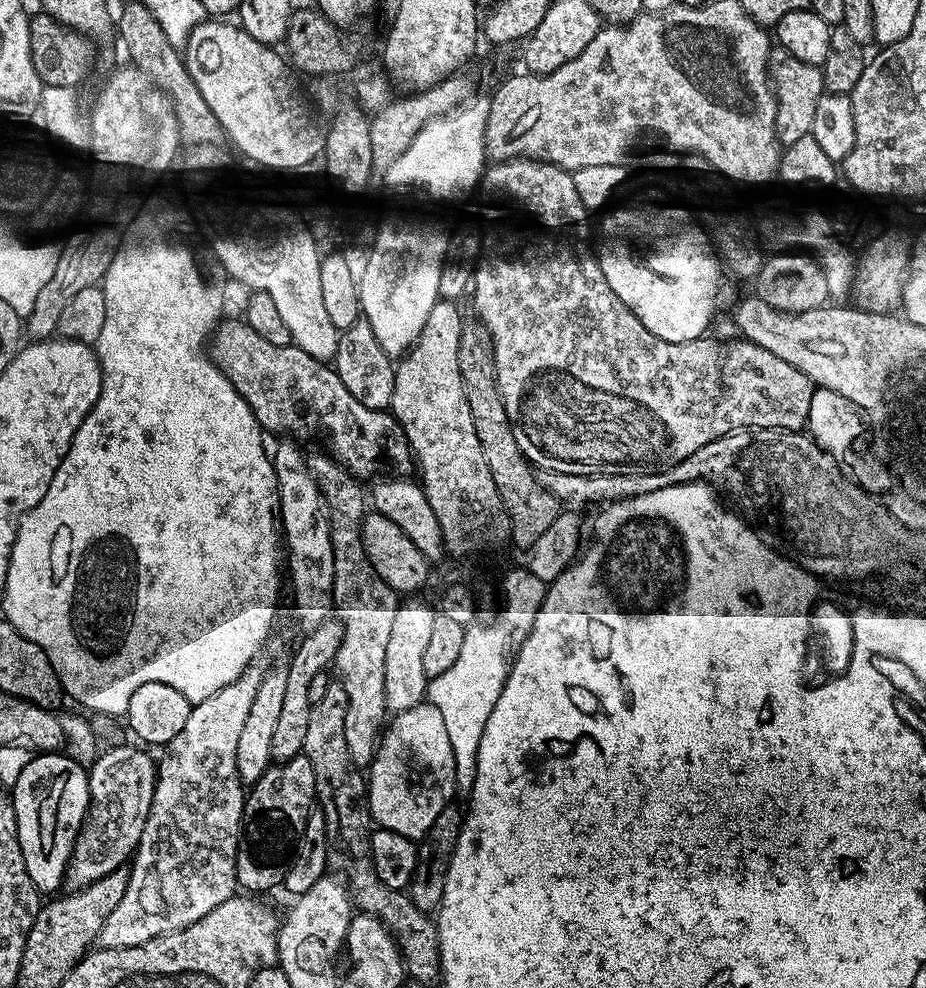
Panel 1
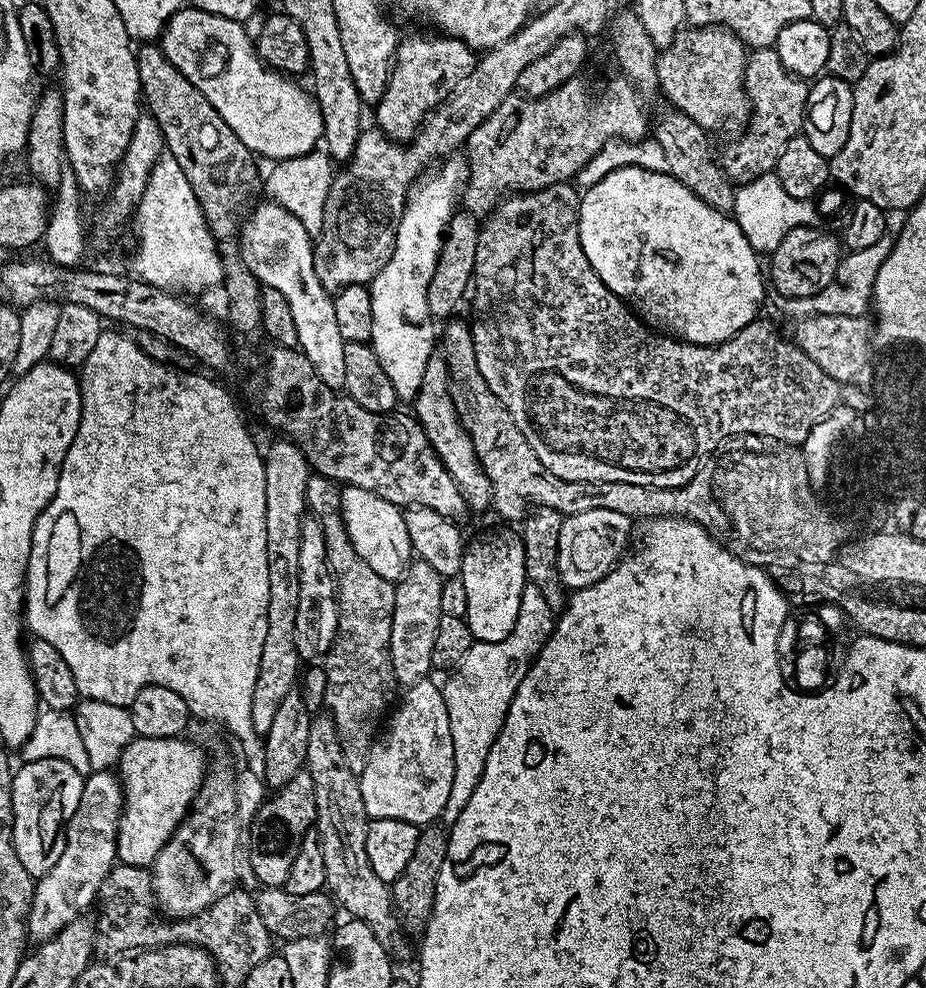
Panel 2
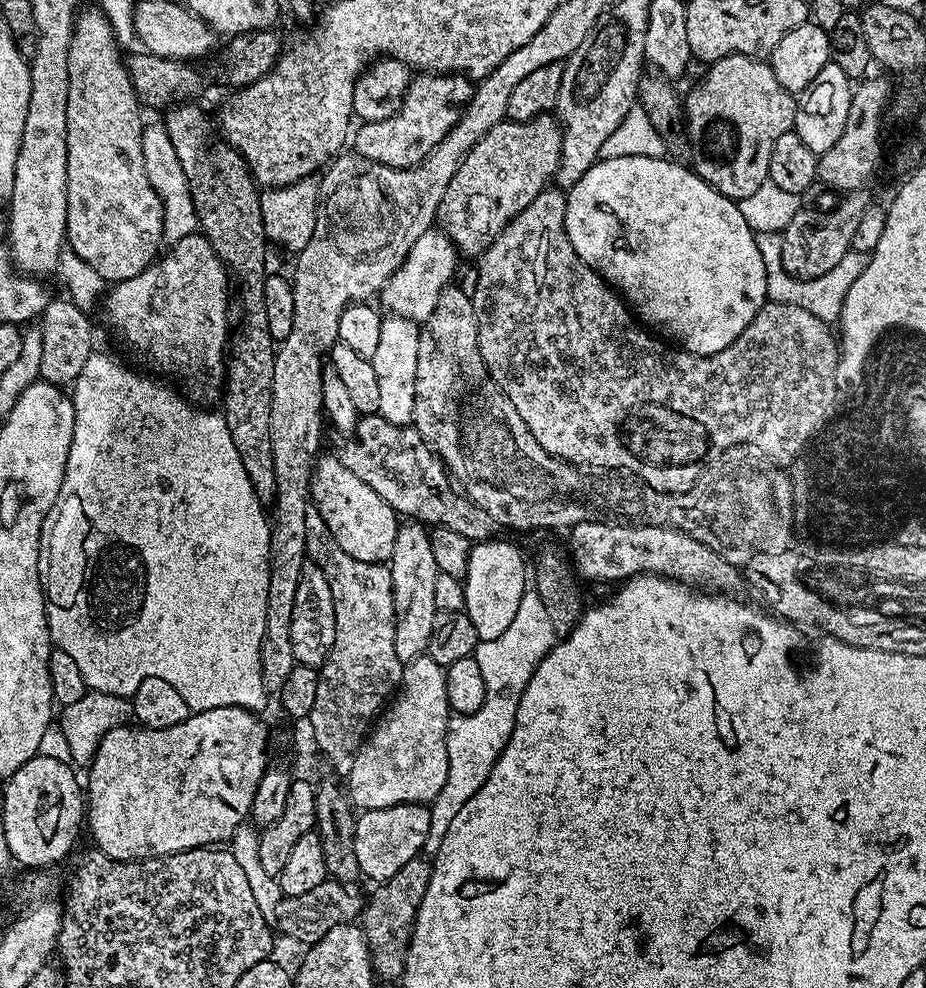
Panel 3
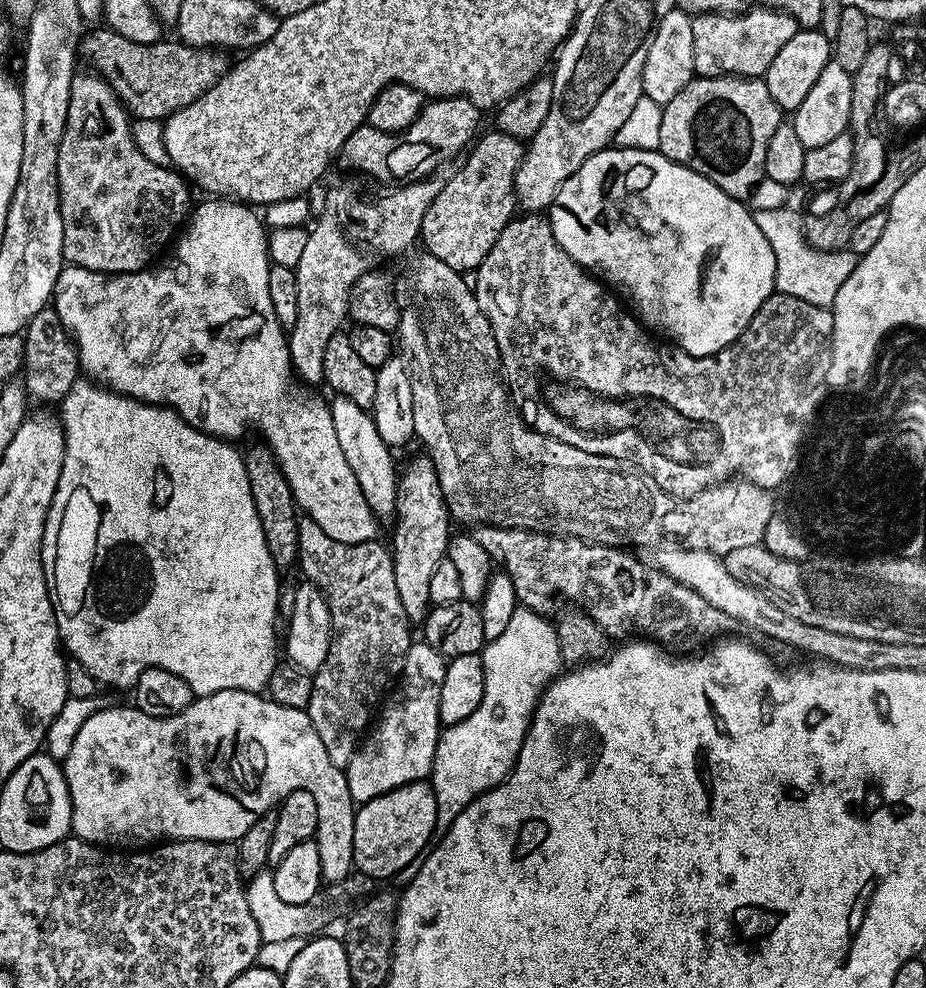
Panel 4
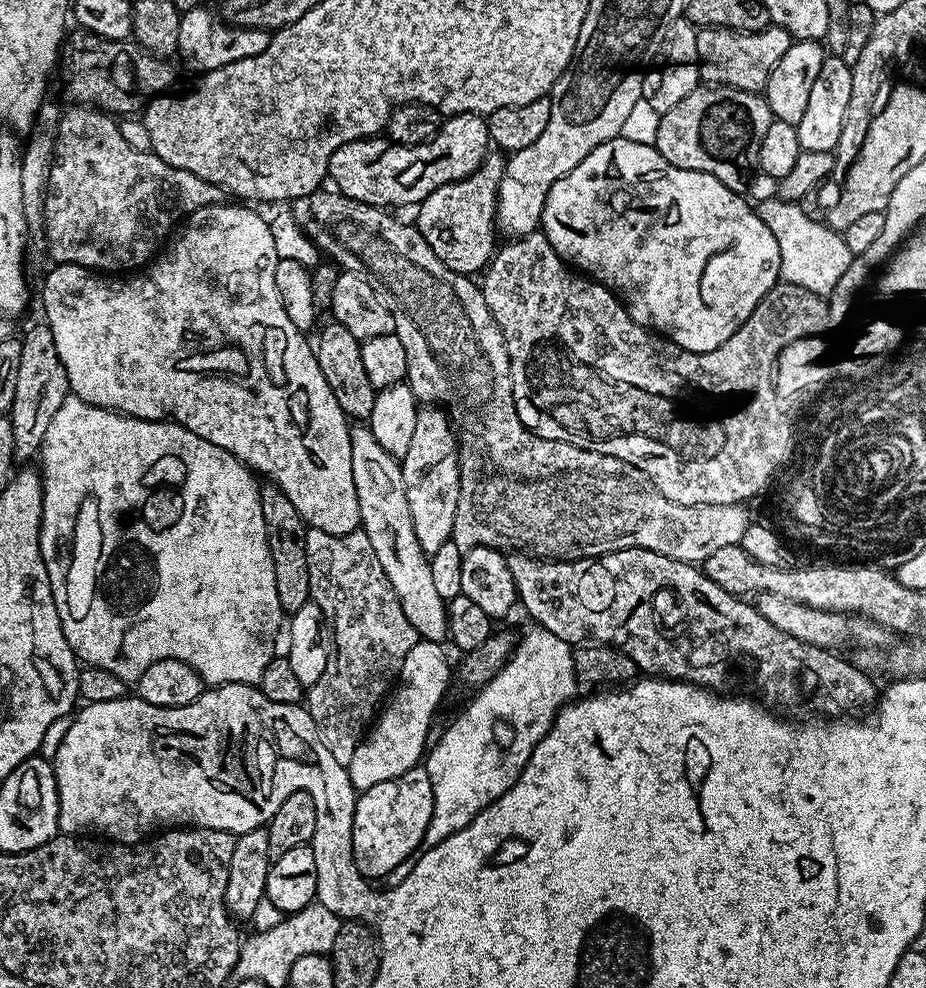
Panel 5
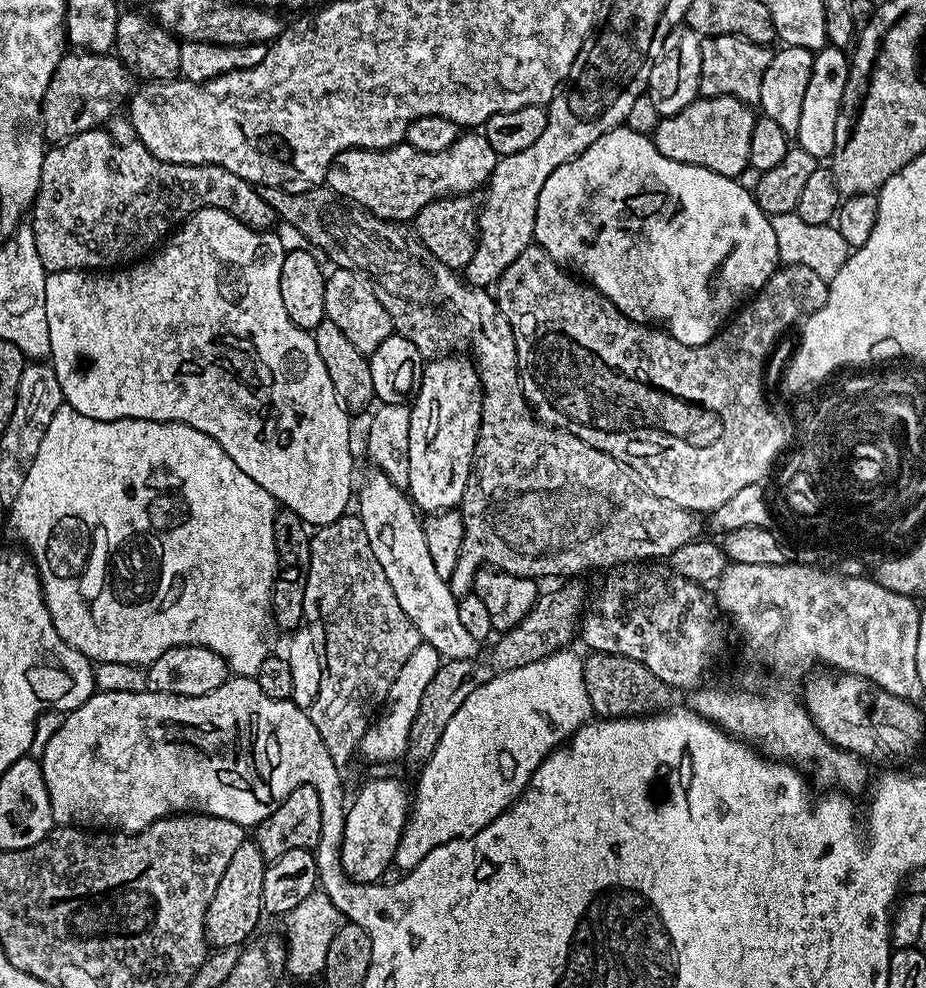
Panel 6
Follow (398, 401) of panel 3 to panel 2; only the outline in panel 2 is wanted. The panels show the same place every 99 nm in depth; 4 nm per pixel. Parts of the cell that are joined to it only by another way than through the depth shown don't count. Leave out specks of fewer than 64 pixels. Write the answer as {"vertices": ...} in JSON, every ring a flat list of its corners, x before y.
{"vertices":[[448,164,429,180,423,180,413,183,396,227,394,250,368,288,372,315,370,343,400,402,415,401,422,374,426,372,426,362,434,354,432,346,438,342,438,328,436,332,428,305,428,287,430,278,434,278,444,234,454,215,452,207,458,204,458,193,462,188,461,165,459,168,456,164]]}

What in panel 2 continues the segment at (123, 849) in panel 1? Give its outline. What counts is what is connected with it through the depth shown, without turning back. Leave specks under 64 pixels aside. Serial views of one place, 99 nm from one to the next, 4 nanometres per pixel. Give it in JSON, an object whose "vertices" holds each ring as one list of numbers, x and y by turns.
{"vertices":[[115,771,89,772,84,777,78,810,70,818,66,830,66,846,58,862,47,874,35,881,32,905,28,911,28,934,39,942,54,938,70,922,81,919,88,907,97,903,102,882,117,863,116,835,120,812,124,809,124,790]]}

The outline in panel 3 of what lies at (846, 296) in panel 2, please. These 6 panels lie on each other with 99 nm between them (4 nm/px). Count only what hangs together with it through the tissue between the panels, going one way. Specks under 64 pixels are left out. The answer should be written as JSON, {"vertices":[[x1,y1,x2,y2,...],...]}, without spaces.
{"vertices":[[757,232,756,241,758,250,762,254,762,262,766,262,766,286,768,287,768,300,771,302,786,302,790,306,802,306,814,318,822,318,829,322,839,321,842,314,842,306,846,294,850,294,850,286,854,286,858,274,866,270,869,253,849,251,842,258,838,266,833,266,821,277,814,277,812,280,801,280,791,276,782,264,782,242,779,232]]}

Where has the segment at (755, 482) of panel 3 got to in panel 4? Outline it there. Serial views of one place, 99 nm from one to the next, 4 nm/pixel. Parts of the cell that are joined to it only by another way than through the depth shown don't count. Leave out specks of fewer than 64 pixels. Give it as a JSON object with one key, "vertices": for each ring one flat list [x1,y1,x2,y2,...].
{"vertices":[[427,254,421,255,422,258,416,264,416,273,412,276,412,301,407,305,403,305,401,314,400,314,400,327,398,329,398,344,405,348,408,351,408,356,406,355,407,363,410,365,410,371,412,373,412,393,414,394,414,430,416,431,415,439,417,441,421,440,425,444,426,454,429,458,432,459,432,465,436,468,436,473,438,474,438,482,440,483,440,489,444,495,444,504,448,508,448,515,453,521,461,520,462,523,468,524,467,526,475,526,478,524,493,524,494,526,502,526,503,528,521,528,522,530,530,530,531,532,546,532,549,534,555,534,558,536,577,536,580,540,586,540,590,544,602,544,605,546,632,546,628,544,656,544,659,545,660,539,664,539,664,542,668,542,671,536,680,536,679,543,685,548,693,548,694,550,700,550,702,552,713,552,714,555,723,558,726,554,730,554,730,550,739,550,741,546,754,546,755,544,761,543,763,541,764,535,766,534,766,524,770,522,770,518,774,514,774,503,772,504,773,493,767,488,758,486,752,480,745,480,743,478,729,478,719,484,712,485,711,488,702,490,698,494,689,496,687,498,681,499,679,502,677,497,671,496,669,492,664,492,660,487,654,482,654,478,650,478,650,474,646,474,641,470,641,468,636,467,634,464,629,464,627,460,619,460,618,458,610,458,609,456,599,456,598,454,590,454,586,450,578,450,578,446,570,446,566,442,561,440,555,440,553,436,544,436,540,432,533,432,531,428,528,427,524,422,523,416,520,414,519,408,516,407,513,397,510,395,510,389,506,383,505,377,502,375,502,369,500,366,500,351,496,345,496,339,492,333,492,327,490,322,486,318,484,311,478,306,476,301,476,294,471,283,468,284,461,273,454,271,450,266,446,266,446,262,442,262,438,258,429,256]]}

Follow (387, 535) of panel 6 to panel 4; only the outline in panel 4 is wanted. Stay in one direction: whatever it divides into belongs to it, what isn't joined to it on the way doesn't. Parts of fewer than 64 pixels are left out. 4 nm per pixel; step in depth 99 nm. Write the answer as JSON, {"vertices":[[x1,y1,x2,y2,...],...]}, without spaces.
{"vertices":[[336,396,333,401,330,407,334,418,334,431,338,433,338,443,342,446,346,462,350,462,350,470,354,470,354,478,358,478,358,486,370,510,378,518,395,517,398,468,396,472,396,464,392,461,393,449,386,442,382,442,382,434,378,434,378,426,369,409,357,406,344,396]]}

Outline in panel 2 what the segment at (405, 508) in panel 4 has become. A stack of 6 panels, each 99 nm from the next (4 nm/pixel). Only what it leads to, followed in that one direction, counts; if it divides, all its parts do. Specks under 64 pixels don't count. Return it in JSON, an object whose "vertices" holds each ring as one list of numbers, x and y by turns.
{"vertices":[[416,558,396,584,394,618,390,626,390,662,394,666,397,685,409,686,425,679,433,671,432,655,434,638,438,634,438,622,442,610,442,586,444,580,425,560]]}

